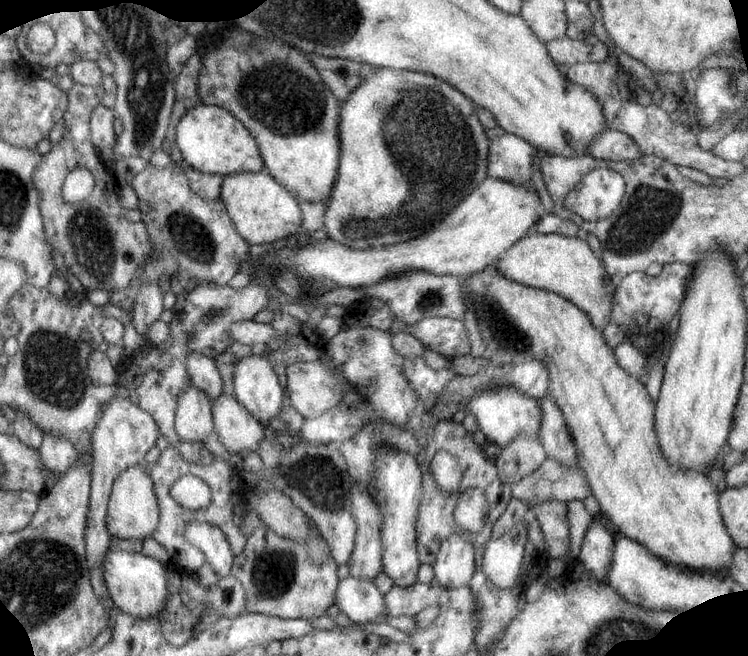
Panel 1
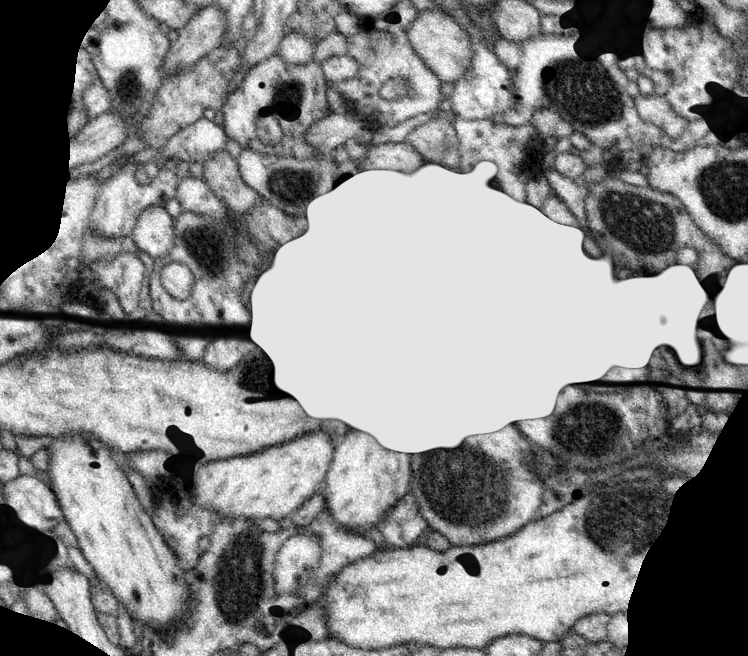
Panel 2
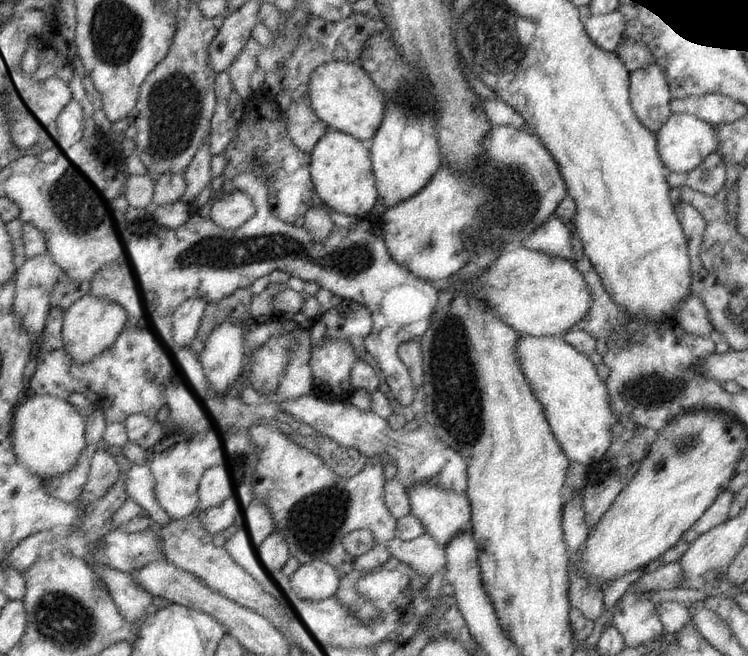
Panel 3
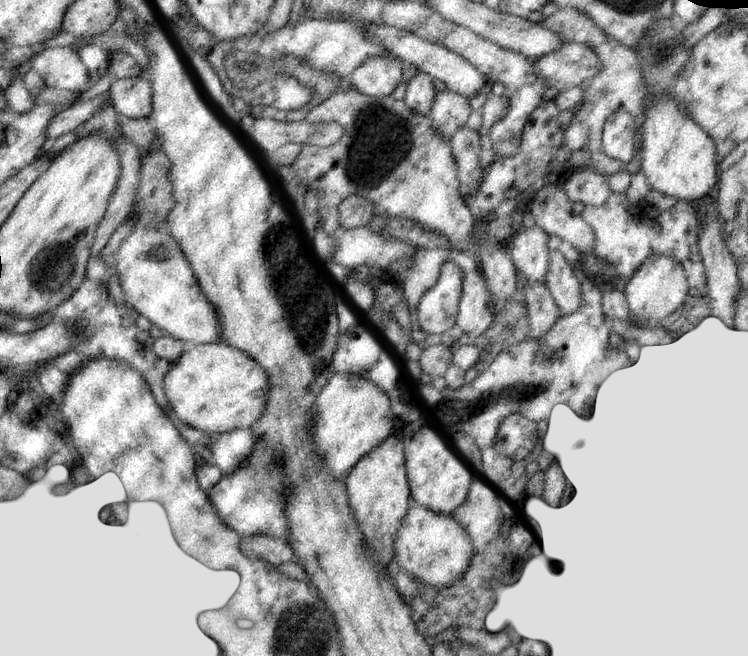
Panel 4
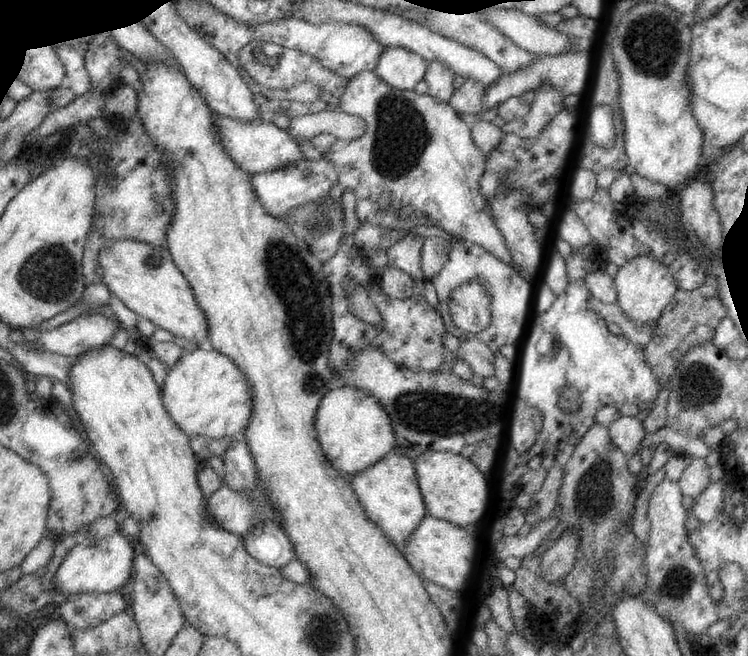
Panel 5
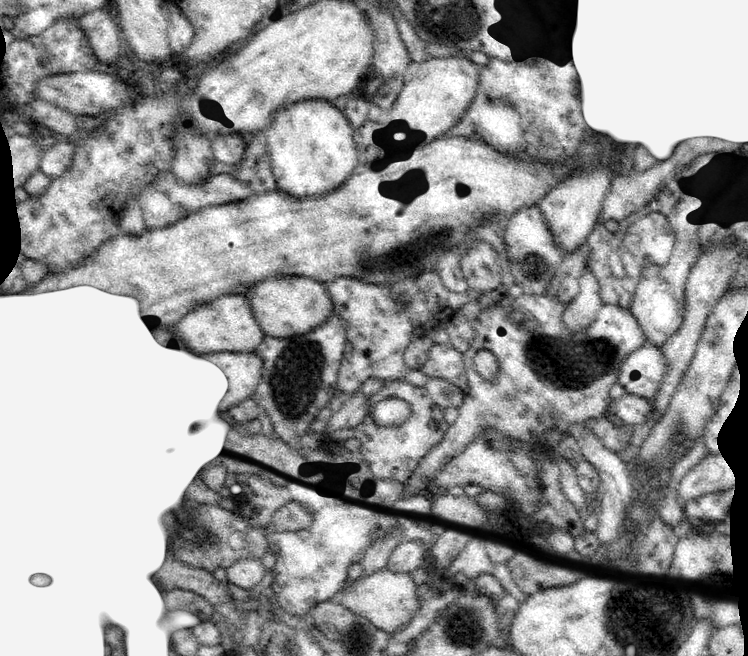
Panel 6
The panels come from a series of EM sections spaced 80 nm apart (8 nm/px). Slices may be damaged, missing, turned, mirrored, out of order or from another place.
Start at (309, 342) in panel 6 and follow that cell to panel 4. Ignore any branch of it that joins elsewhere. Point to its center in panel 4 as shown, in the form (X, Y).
(579, 376)

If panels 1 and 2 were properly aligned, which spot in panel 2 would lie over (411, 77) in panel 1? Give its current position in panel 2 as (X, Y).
(518, 524)

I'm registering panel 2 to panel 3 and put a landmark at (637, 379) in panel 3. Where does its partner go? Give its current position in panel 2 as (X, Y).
(252, 561)

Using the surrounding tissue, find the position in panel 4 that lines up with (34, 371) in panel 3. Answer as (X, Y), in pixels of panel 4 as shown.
(706, 225)

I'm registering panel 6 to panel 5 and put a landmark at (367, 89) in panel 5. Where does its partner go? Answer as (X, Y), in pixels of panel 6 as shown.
(618, 332)

